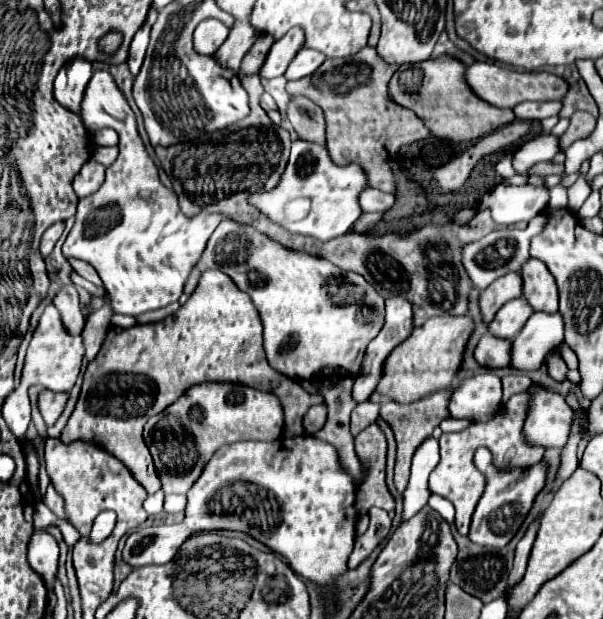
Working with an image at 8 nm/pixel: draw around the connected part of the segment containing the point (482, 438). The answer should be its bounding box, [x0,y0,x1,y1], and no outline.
[428,393,544,535]

